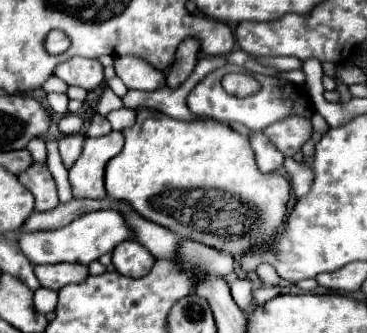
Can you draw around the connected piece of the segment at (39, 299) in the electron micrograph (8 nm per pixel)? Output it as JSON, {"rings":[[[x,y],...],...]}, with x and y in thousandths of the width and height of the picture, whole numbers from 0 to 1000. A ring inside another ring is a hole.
{"rings":[[[106,862],[106,868],[95,874],[90,910],[95,910],[95,922],[101,922],[117,946],[128,946],[128,940],[139,940],[139,934],[150,928],[150,916],[155,916],[155,874]]]}

